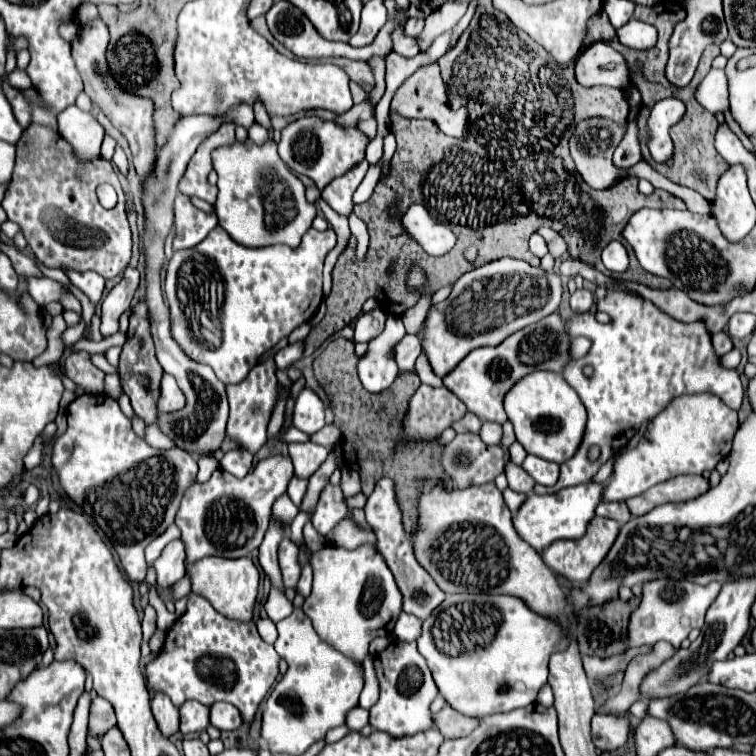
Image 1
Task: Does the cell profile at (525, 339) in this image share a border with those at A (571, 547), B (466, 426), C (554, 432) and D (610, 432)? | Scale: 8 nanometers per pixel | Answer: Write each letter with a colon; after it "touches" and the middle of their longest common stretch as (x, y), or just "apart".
A: apart
B: touches (476, 416)
C: touches (519, 380)
D: touches (566, 328)

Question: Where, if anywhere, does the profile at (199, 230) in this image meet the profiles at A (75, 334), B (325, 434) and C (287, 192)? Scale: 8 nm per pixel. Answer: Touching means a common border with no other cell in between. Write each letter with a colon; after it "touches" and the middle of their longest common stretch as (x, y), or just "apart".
A: apart
B: apart
C: touches (216, 216)

